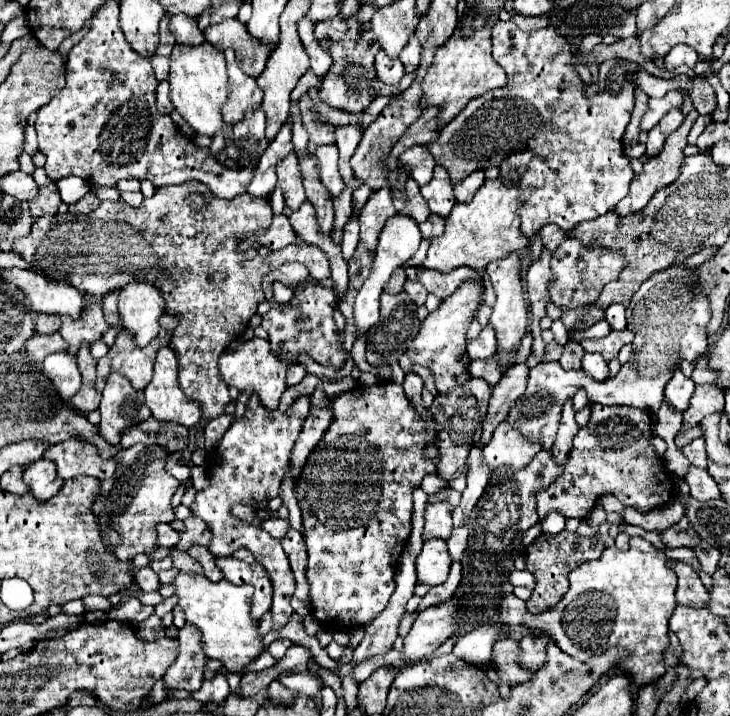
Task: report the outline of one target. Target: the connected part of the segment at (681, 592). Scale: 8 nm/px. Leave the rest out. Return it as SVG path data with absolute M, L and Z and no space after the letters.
M668 560L668 568L672 568L678 574L678 588L676 588L678 604L704 606L706 604L706 588L704 588L698 572L682 560Z

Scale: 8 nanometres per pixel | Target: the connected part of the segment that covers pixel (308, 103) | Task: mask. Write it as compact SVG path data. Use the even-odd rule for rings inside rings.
M304 94L298 102L300 106L300 116L302 116L302 126L310 136L308 142L308 152L312 154L318 146L326 146L326 144L334 144L334 128L330 124L322 124L318 120L318 116L312 112L312 100L308 94Z

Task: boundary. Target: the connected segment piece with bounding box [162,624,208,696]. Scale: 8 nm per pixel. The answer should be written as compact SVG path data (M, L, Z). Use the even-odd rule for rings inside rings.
M186 624L180 634L178 634L178 656L176 660L168 666L166 674L162 680L168 686L168 696L174 694L176 690L198 690L204 680L204 664L206 664L206 654L202 652L198 632Z

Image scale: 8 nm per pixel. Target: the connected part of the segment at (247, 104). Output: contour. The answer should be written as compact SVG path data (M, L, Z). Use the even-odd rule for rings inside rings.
M226 50L226 68L228 68L228 80L230 80L230 96L226 102L226 108L222 108L224 124L234 126L244 118L246 110L260 108L262 104L262 90L256 84L256 78L242 72L234 58L234 50Z

